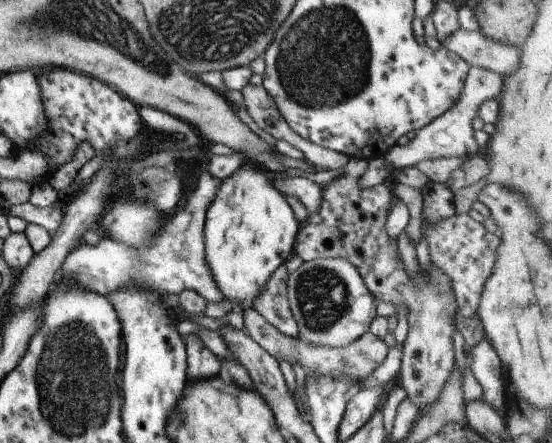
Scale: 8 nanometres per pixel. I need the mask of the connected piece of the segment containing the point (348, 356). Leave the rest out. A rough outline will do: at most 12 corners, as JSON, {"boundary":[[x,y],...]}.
{"boundary":[[253,306],[244,332],[277,361],[369,377],[388,353],[368,331],[347,347],[281,335]]}

